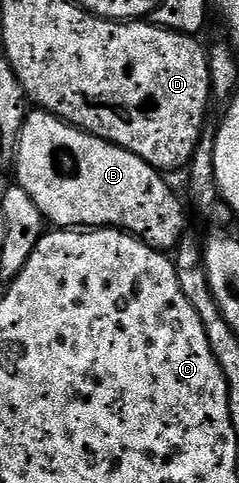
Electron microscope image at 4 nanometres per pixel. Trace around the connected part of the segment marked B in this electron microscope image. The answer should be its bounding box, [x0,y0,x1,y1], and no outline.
[17,110,187,250]

